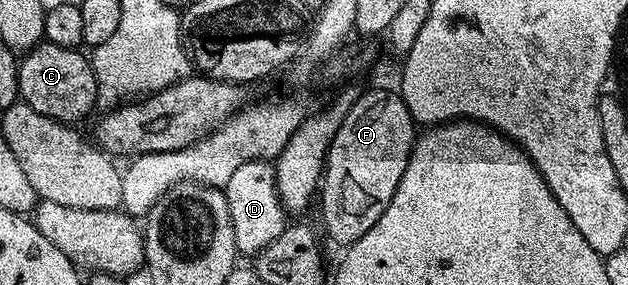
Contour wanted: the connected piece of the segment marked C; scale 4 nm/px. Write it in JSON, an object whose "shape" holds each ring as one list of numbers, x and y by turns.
{"shape":[[42,42,19,64,17,84,19,96,24,103,52,120,63,124,76,125,97,104,97,84,99,78,93,73,93,65,88,55,76,48,64,48]]}

